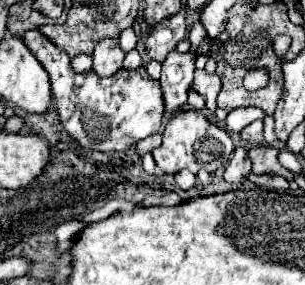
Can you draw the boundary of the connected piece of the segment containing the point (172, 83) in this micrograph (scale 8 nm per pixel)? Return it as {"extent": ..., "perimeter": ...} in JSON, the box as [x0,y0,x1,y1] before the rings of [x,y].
{"extent":[159,50,195,114],"perimeter":[[[175,50],[167,54],[159,78],[165,114],[179,110],[187,102],[187,92],[193,80],[193,72],[195,72],[195,54],[189,52],[179,54]]]}

